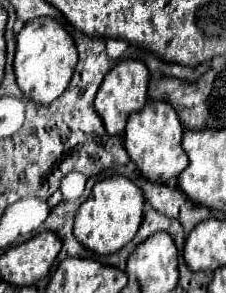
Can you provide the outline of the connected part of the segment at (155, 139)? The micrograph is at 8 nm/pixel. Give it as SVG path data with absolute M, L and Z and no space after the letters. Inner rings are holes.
M147 102L147 106L127 120L125 128L125 148L129 158L137 164L141 174L149 182L167 182L173 176L179 176L179 172L187 166L187 154L181 148L181 136L183 126L179 122L179 116L167 102Z

